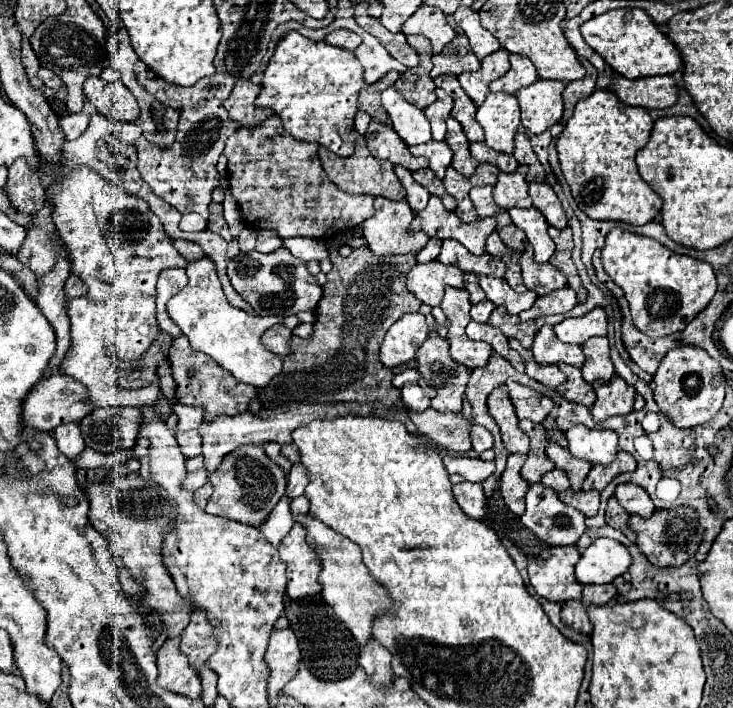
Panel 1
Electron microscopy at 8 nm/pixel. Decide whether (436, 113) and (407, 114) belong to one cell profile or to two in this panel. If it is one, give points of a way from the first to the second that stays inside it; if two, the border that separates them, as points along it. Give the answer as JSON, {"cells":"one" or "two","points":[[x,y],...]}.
{"cells":"two","points":[[424,110],[424,114],[427,116],[427,119],[429,120],[432,129],[432,140]]}

